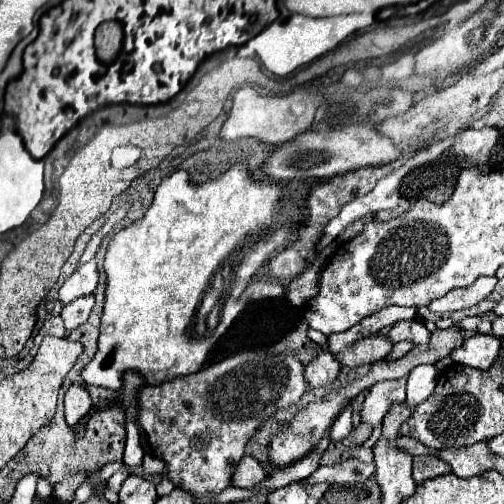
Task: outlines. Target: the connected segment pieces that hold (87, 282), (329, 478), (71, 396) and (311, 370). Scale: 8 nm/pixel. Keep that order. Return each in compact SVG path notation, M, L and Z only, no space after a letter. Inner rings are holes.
M91 259L83 265L77 267L77 271L63 283L63 287L59 289L59 299L63 305L71 303L75 297L81 295L89 295L95 291L99 283L99 271L97 271L97 261Z
M349 459L339 465L327 465L319 467L315 473L311 473L303 483L305 485L317 485L317 483L339 483L339 485L351 485L351 483L363 483L369 475L375 473L375 465Z
M71 385L65 393L65 419L67 425L75 425L91 411L91 397L83 385Z
M321 351L313 361L305 367L305 381L309 389L321 389L337 381L337 375L341 371L341 363L335 361L333 355L327 351Z

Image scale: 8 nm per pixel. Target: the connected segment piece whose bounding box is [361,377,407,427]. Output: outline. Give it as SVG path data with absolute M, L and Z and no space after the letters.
M395 379L395 381L381 381L375 383L363 403L361 421L369 425L379 425L383 415L389 411L393 403L405 401L405 383L407 379Z

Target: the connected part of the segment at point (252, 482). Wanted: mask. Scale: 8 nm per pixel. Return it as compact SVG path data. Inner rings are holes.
M243 457L241 463L235 469L233 475L233 485L239 489L253 489L255 485L259 485L263 479L267 477L263 465L253 459L253 457Z

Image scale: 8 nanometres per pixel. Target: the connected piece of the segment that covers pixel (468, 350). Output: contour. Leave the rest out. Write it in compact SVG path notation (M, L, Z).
M475 333L467 337L463 345L451 353L451 357L459 365L467 365L475 369L489 369L497 361L499 349L501 349L501 339L497 339L495 335Z

